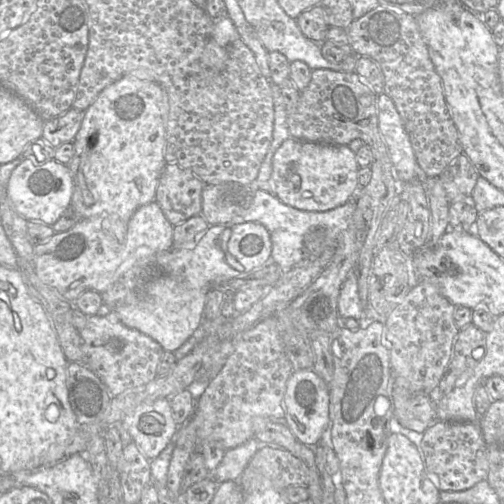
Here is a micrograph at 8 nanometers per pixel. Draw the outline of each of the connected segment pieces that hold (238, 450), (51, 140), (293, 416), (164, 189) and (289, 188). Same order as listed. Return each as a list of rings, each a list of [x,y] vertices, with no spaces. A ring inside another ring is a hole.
[[[253,437],[235,448],[226,450],[223,459],[210,477],[217,483],[238,481],[250,459],[262,445],[264,444]]]
[[[71,107],[62,115],[44,121],[42,138],[53,148],[72,142],[80,129],[84,112]]]
[[[313,368],[293,371],[286,384],[283,408],[285,423],[299,442],[309,447],[320,442],[324,430],[330,425],[329,401],[328,385]]]
[[[166,163],[159,178],[155,201],[173,226],[201,214],[205,184],[191,171]]]
[[[289,137],[273,155],[273,195],[285,205],[302,211],[328,211],[354,197],[359,189],[358,169],[355,153],[348,145],[313,143]]]

